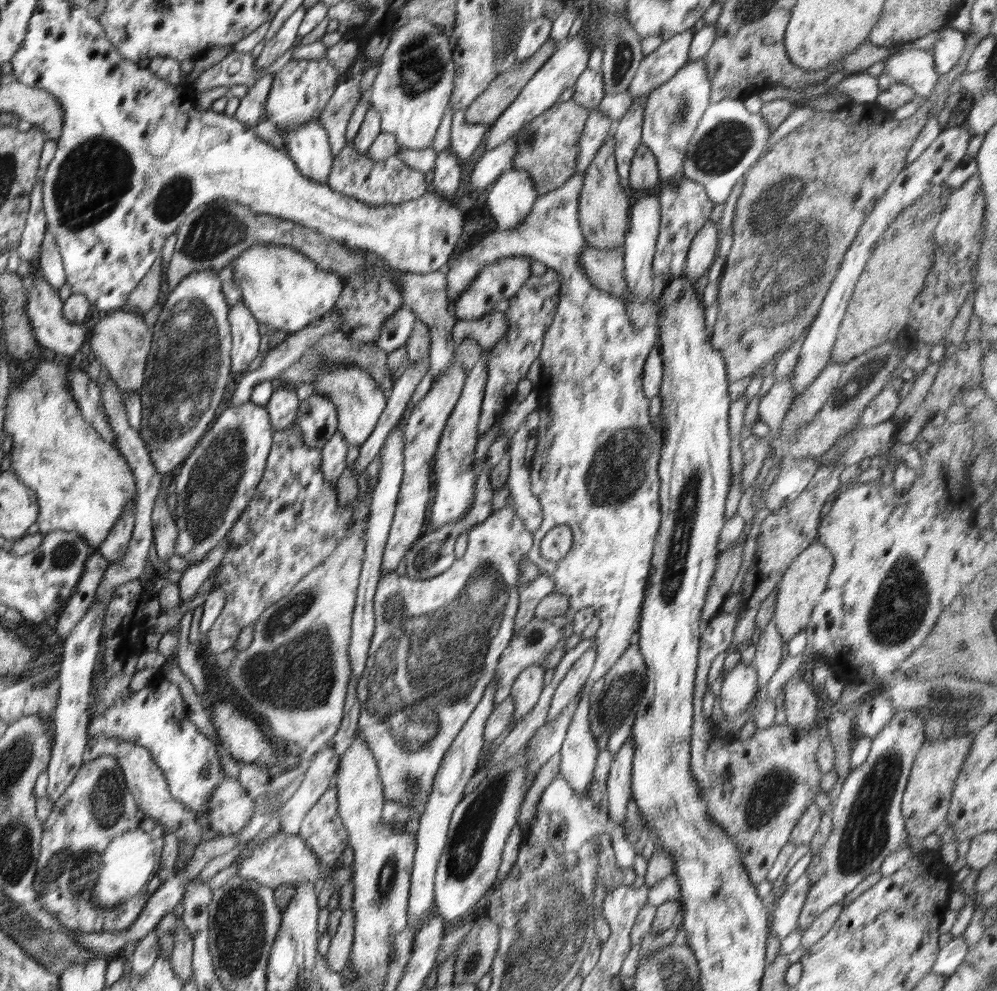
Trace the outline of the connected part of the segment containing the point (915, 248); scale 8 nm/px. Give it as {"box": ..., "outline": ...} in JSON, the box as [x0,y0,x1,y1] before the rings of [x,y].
{"box":[832,186,951,363],"outline":[[[934,186],[917,198],[910,206],[900,211],[900,214],[887,226],[887,230],[879,238],[872,254],[864,266],[864,270],[855,284],[853,295],[845,310],[844,318],[838,329],[833,352],[832,363],[847,363],[854,357],[864,354],[871,348],[883,342],[896,338],[909,321],[909,312],[916,296],[925,283],[927,274],[934,263],[934,233],[939,218],[947,206],[951,190],[944,186]]]}

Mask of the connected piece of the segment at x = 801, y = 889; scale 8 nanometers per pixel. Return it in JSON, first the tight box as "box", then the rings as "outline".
{"box":[765,873,809,940],"outline":[[[804,873],[788,889],[782,889],[774,895],[771,891],[768,899],[765,900],[769,915],[773,911],[775,900],[778,900],[770,927],[774,936],[780,940],[786,938],[790,932],[794,932],[797,928],[799,914],[804,906],[809,886],[808,875]]]}

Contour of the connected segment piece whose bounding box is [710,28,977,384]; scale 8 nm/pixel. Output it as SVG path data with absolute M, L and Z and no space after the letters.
M971 28L966 32L963 55L952 69L941 75L935 91L925 97L913 116L900 121L886 120L878 128L872 128L868 122L874 112L874 104L851 103L830 112L819 111L814 118L806 120L774 144L747 171L734 209L733 244L719 277L719 309L710 334L714 350L721 352L725 358L729 384L752 377L777 354L788 350L809 328L865 218L907 166L906 155L927 123L934 103L955 84L955 78L966 71L968 59L976 46L977 40Z

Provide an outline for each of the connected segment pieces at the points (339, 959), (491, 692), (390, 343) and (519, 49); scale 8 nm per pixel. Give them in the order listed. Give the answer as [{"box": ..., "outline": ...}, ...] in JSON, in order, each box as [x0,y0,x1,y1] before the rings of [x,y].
[{"box":[324,911,354,972],"outline":[[[354,911],[343,912],[336,934],[331,938],[328,952],[324,956],[327,966],[334,972],[342,972],[349,962],[352,943],[354,942]]]},{"box":[407,679,497,927],"outline":[[[494,679],[486,685],[482,698],[472,711],[468,721],[453,740],[450,748],[445,752],[442,764],[433,780],[433,787],[425,809],[416,820],[417,839],[414,855],[414,864],[412,864],[411,881],[409,884],[409,899],[407,904],[408,927],[417,927],[420,917],[434,905],[434,883],[435,874],[438,868],[438,862],[442,856],[447,841],[447,832],[449,831],[449,822],[451,814],[456,808],[460,799],[464,796],[463,792],[466,785],[474,776],[477,764],[481,760],[483,749],[483,733],[486,727],[486,721],[492,714],[495,707],[495,692],[497,682]]]},{"box":[376,305,416,353],"outline":[[[406,305],[401,306],[400,310],[382,325],[376,344],[388,353],[404,346],[411,335],[416,319],[411,308]]]},{"box":[511,17,553,66],"outline":[[[536,17],[534,20],[526,21],[524,30],[519,36],[515,46],[513,62],[511,66],[522,63],[531,56],[549,39],[553,21],[544,17]]]}]

